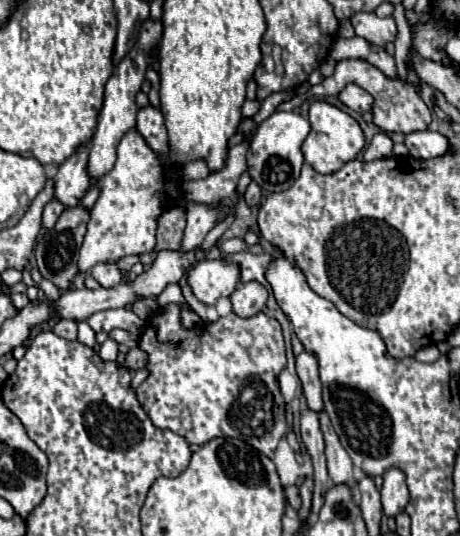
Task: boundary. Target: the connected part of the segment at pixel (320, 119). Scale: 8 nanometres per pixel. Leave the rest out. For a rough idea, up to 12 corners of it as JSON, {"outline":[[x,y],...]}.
{"outline":[[327,101],[309,107],[303,157],[335,173],[365,145],[359,123]]}

